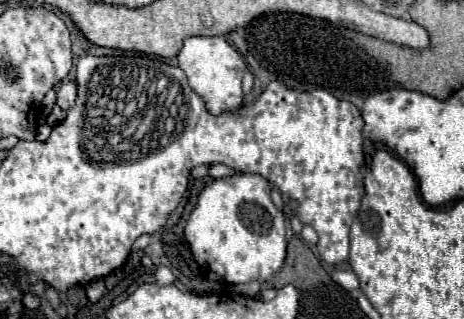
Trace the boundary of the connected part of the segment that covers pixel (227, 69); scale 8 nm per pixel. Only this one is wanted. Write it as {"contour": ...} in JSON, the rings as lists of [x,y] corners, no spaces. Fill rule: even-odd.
{"contour":[[[191,36],[185,38],[183,48],[177,54],[179,68],[185,72],[189,86],[205,100],[205,106],[211,114],[221,114],[223,110],[235,110],[243,104],[241,78],[247,72],[247,62],[233,48],[225,36]]]}

